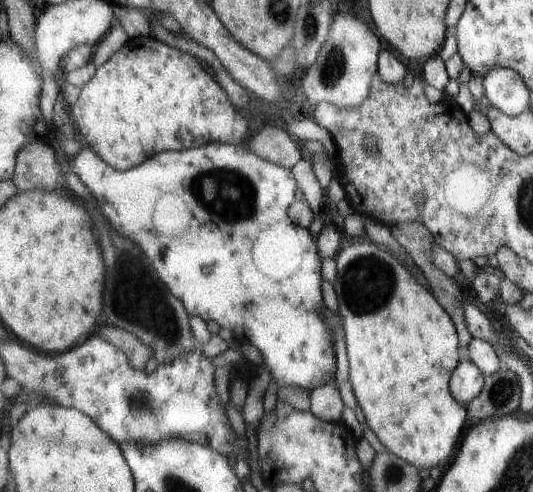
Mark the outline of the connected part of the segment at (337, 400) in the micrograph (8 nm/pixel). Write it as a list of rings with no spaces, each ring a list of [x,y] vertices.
[[[329,383],[318,387],[311,392],[311,396],[312,413],[322,420],[343,424],[346,403],[337,384]]]

